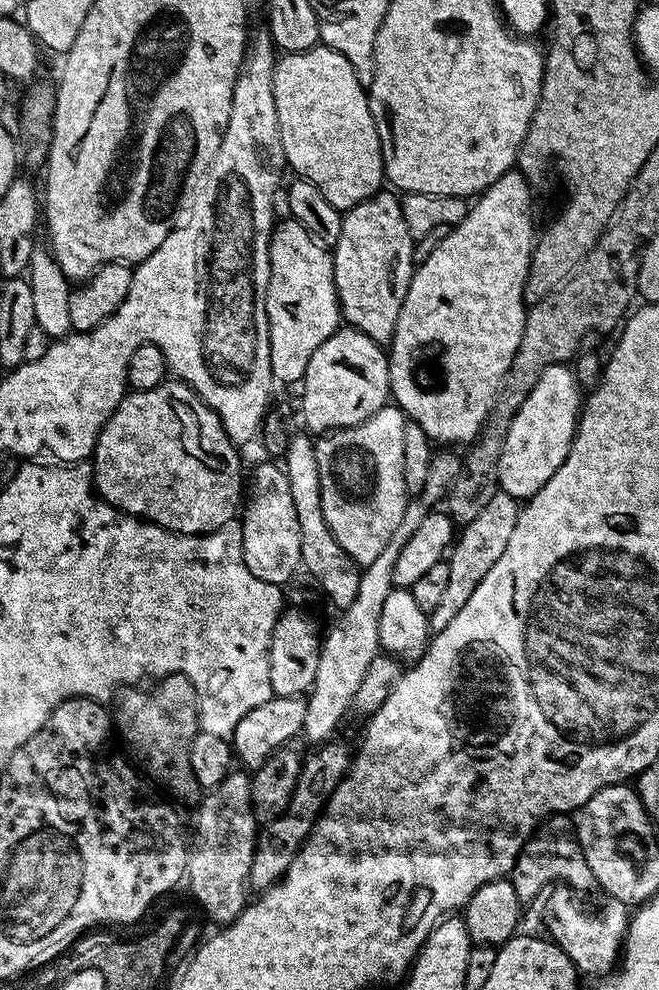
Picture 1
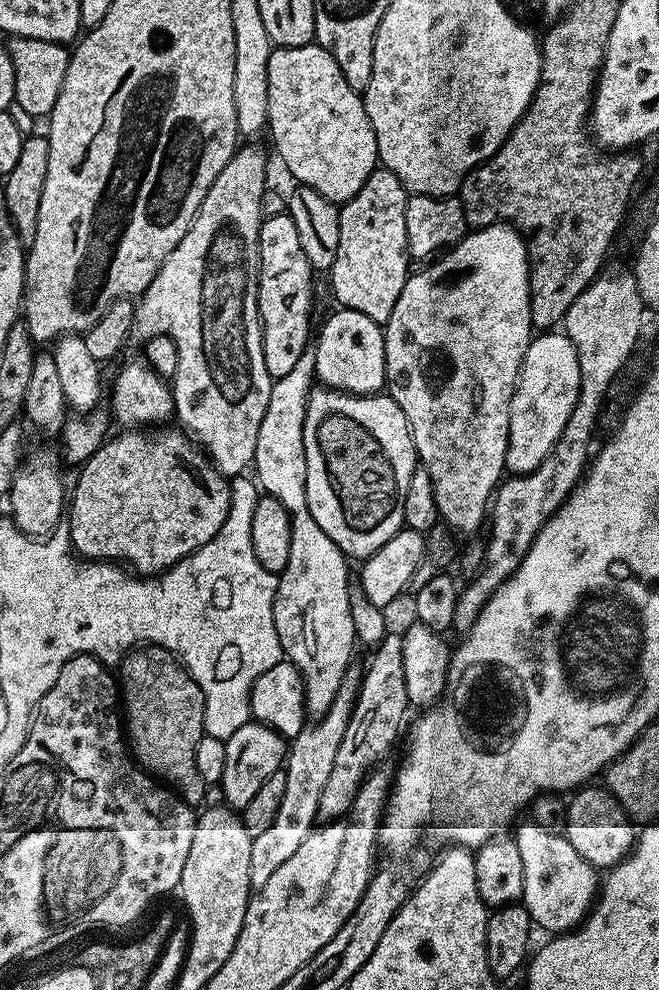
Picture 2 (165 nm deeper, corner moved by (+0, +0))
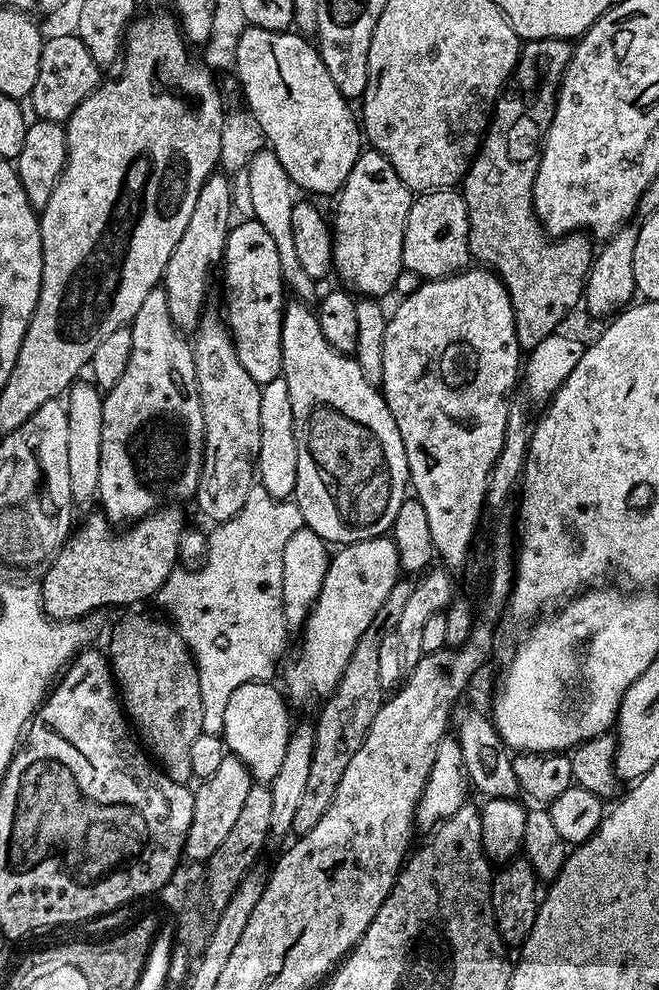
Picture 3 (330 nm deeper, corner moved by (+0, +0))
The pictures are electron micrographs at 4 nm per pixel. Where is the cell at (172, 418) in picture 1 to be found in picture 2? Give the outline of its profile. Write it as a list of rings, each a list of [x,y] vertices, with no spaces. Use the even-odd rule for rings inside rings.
[[[160,426],[147,436],[144,430],[124,430],[119,434],[113,435],[111,438],[105,439],[98,450],[94,450],[94,454],[89,460],[83,461],[80,477],[76,480],[76,485],[71,485],[70,499],[66,504],[66,531],[68,537],[72,539],[73,549],[85,560],[99,560],[101,562],[119,562],[121,565],[127,566],[133,573],[139,574],[141,577],[154,576],[173,568],[178,561],[186,558],[194,550],[198,550],[202,546],[206,546],[206,542],[210,542],[218,534],[218,530],[222,530],[222,526],[226,522],[226,514],[230,510],[230,498],[232,497],[232,489],[229,481],[221,472],[212,465],[212,461],[204,454],[204,449],[188,435],[187,432],[179,427]]]

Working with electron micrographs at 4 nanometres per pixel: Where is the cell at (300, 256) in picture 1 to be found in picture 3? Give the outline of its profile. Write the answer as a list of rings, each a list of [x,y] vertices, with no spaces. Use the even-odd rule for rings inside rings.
[[[241,219],[228,230],[224,247],[224,296],[228,299],[226,323],[236,342],[238,362],[261,386],[282,376],[282,318],[286,285],[274,238],[256,219]]]

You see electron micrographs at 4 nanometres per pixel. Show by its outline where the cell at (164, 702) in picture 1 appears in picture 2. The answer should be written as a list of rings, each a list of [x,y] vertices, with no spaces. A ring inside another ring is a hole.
[[[145,643],[133,648],[120,661],[118,688],[122,693],[126,744],[136,763],[149,776],[175,792],[185,804],[203,805],[206,785],[194,759],[198,742],[202,742],[206,734],[204,695],[198,682],[194,682],[187,668],[171,652]]]

